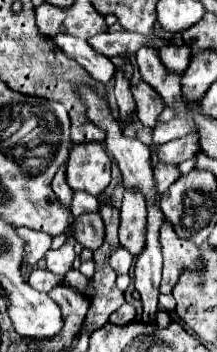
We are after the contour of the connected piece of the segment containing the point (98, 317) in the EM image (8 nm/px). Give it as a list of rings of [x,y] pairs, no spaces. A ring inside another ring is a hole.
[[[104,204],[102,220],[106,224],[106,240],[104,244],[94,252],[96,262],[96,274],[92,278],[94,282],[94,296],[90,300],[90,310],[86,316],[86,328],[94,332],[96,328],[104,326],[114,310],[118,310],[126,300],[124,294],[116,288],[116,274],[114,268],[108,266],[110,254],[120,246],[118,242],[118,222],[120,222],[120,208]]]

